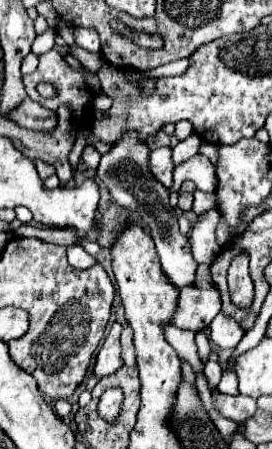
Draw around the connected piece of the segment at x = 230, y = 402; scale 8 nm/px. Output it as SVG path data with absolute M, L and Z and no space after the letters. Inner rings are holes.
M216 391L218 395L218 407L220 407L220 415L230 417L236 423L244 423L246 417L250 417L256 411L256 401L244 395L238 397L226 397L224 393Z

